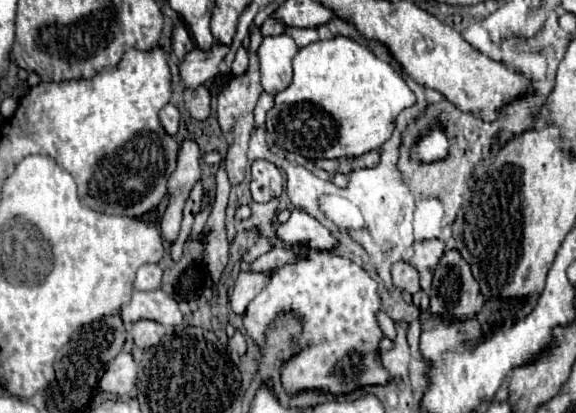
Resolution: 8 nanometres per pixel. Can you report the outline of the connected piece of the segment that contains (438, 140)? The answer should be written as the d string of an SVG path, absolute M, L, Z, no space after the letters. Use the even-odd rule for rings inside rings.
M433 129L429 135L425 135L421 139L421 143L415 147L415 159L431 163L431 161L439 161L443 157L447 157L447 147L449 141L445 137L445 133L441 133L439 129Z

